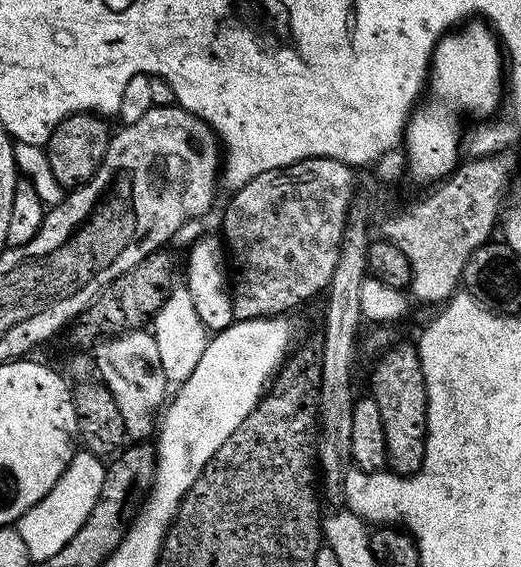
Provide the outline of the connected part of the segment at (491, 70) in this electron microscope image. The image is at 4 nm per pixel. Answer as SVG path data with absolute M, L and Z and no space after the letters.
M468 20L462 27L443 34L431 55L429 93L430 89L431 98L427 102L424 100L412 112L402 140L406 176L411 176L422 187L434 186L443 178L450 177L460 164L459 120L466 113L483 117L479 119L490 118L499 100L502 97L504 100L505 57L501 52L501 42L482 20Z

